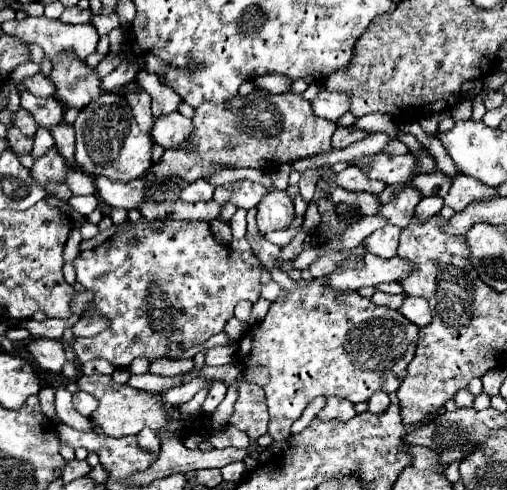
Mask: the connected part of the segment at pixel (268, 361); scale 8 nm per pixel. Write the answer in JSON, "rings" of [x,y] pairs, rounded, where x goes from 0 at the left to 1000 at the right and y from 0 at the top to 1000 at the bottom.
{"rings":[[[485,482],[489,498],[521,539],[521,547],[536,543],[536,571],[560,592],[560,600],[536,616],[529,645],[521,657],[485,673],[477,694],[469,698],[469,731],[481,747],[525,747],[533,755],[533,780],[521,788],[525,824],[533,841],[529,886],[540,898],[568,898],[576,865],[592,853],[607,820],[623,808],[667,808],[686,812],[690,820],[722,820],[738,800],[781,800],[801,767],[801,751],[817,731],[824,702],[824,665],[805,657],[785,633],[742,624],[730,608],[710,604],[702,592],[694,600],[671,600],[671,608],[655,608],[655,592],[639,584],[639,567],[619,571],[576,571],[560,551],[556,535],[544,535],[552,518],[552,502],[529,494],[521,482],[497,486]]]}

